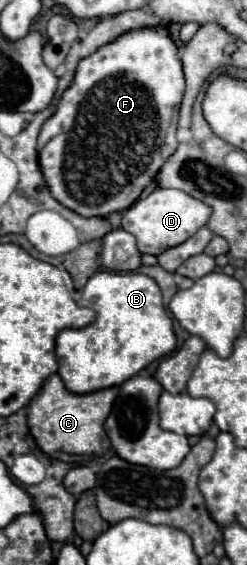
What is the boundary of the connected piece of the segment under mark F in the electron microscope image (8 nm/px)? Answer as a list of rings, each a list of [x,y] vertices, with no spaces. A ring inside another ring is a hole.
[[[163,25],[141,27],[141,29],[135,29],[135,31],[127,31],[119,39],[115,39],[113,43],[107,43],[107,45],[99,47],[95,53],[91,53],[89,57],[81,59],[79,65],[77,65],[75,79],[73,79],[71,87],[67,87],[67,91],[61,95],[55,113],[43,123],[41,133],[39,133],[39,135],[51,135],[51,139],[43,145],[43,149],[39,149],[39,165],[41,165],[43,177],[47,181],[47,187],[49,187],[51,195],[61,205],[75,211],[81,217],[105,217],[109,213],[123,211],[123,209],[131,207],[137,201],[137,197],[141,195],[141,191],[153,181],[153,177],[157,175],[161,165],[167,161],[167,157],[173,155],[173,151],[177,149],[175,129],[177,129],[177,111],[179,111],[183,91],[185,91],[185,79],[183,79],[181,61],[179,61],[179,55],[177,55],[177,45],[173,43],[173,39],[169,35],[169,29],[163,27]]]

